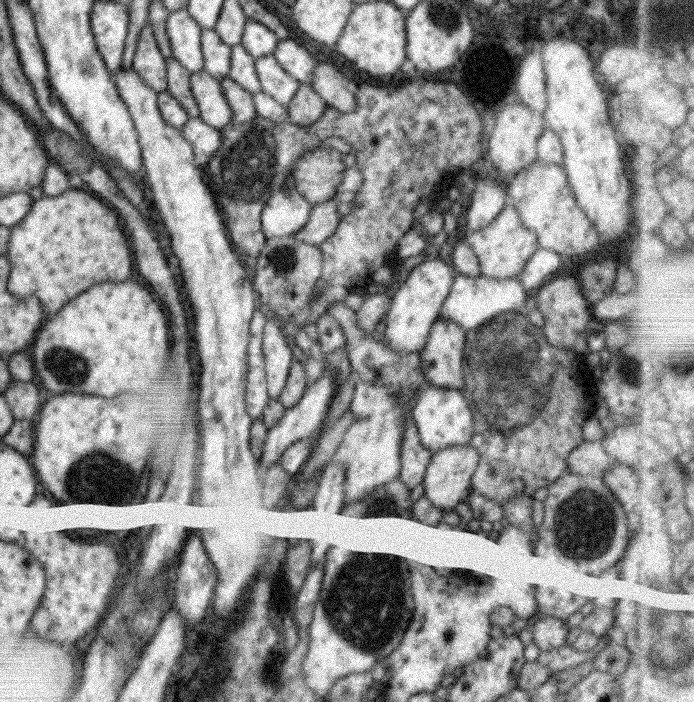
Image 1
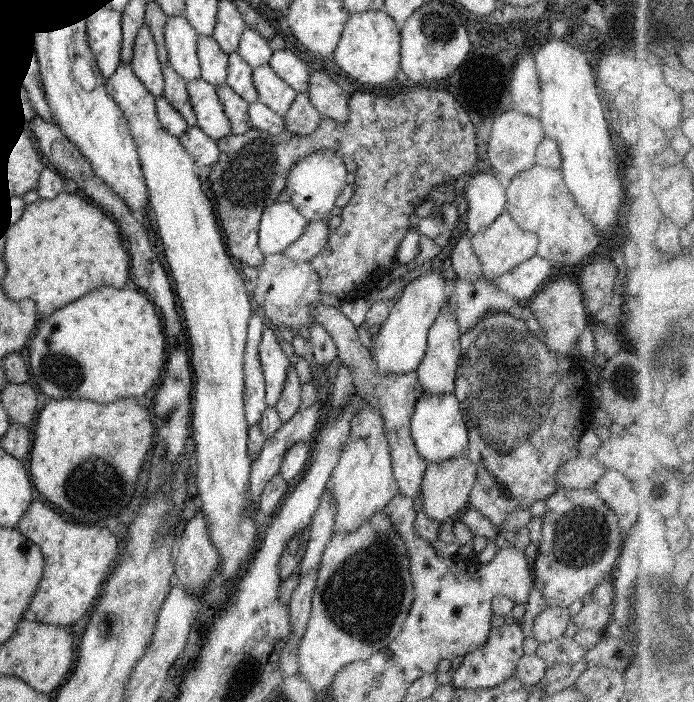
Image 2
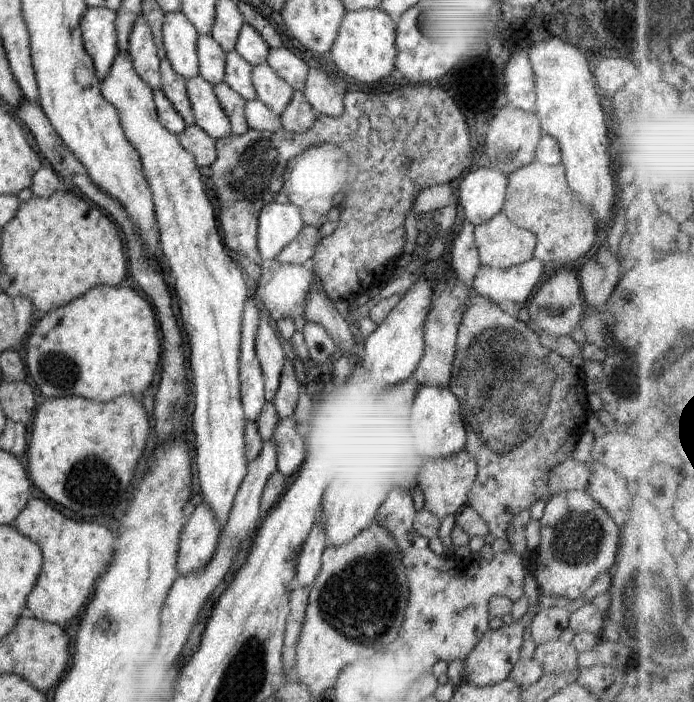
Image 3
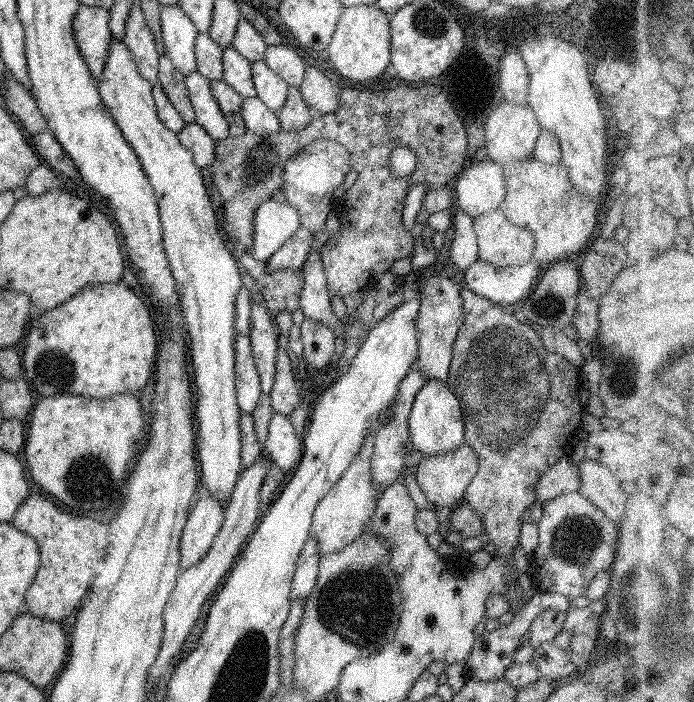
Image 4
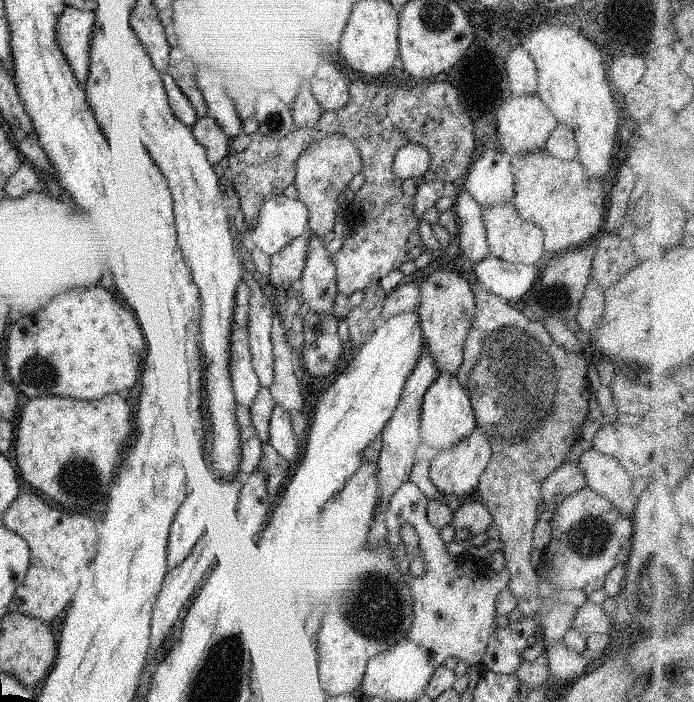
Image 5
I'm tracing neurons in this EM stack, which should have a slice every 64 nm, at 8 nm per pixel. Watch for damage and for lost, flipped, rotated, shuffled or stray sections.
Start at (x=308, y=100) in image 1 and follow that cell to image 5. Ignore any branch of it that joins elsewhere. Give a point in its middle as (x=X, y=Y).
(x=306, y=112)

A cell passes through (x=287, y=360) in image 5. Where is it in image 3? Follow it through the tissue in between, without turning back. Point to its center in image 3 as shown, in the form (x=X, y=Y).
(x=286, y=402)

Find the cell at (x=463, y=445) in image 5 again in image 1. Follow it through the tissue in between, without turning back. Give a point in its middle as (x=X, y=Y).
(x=447, y=483)

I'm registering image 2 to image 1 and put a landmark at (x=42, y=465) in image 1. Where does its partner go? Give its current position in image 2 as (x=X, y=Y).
(x=41, y=473)

